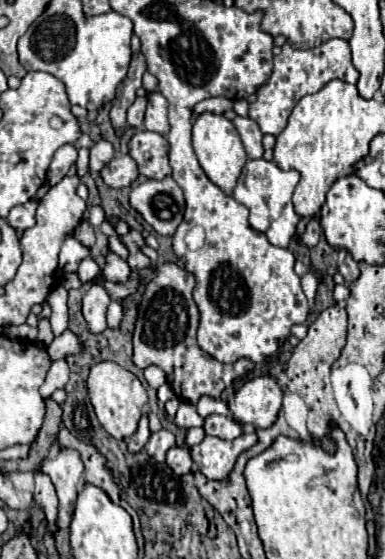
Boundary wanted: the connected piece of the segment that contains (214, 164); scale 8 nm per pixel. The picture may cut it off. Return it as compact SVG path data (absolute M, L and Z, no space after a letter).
M211 112L199 114L195 124L193 124L193 150L197 154L201 168L207 174L207 178L213 184L217 184L223 192L231 194L235 188L235 182L243 170L243 164L247 162L243 142L239 138L233 122L227 120L223 114L211 114Z

